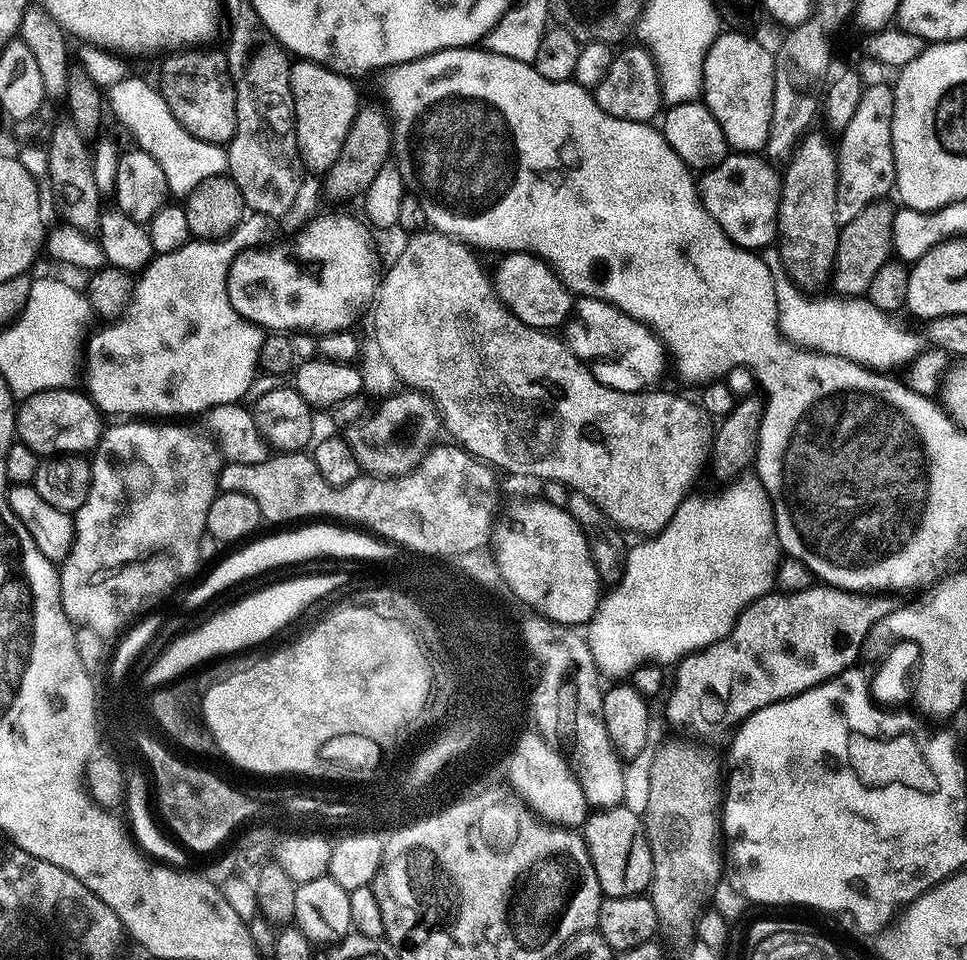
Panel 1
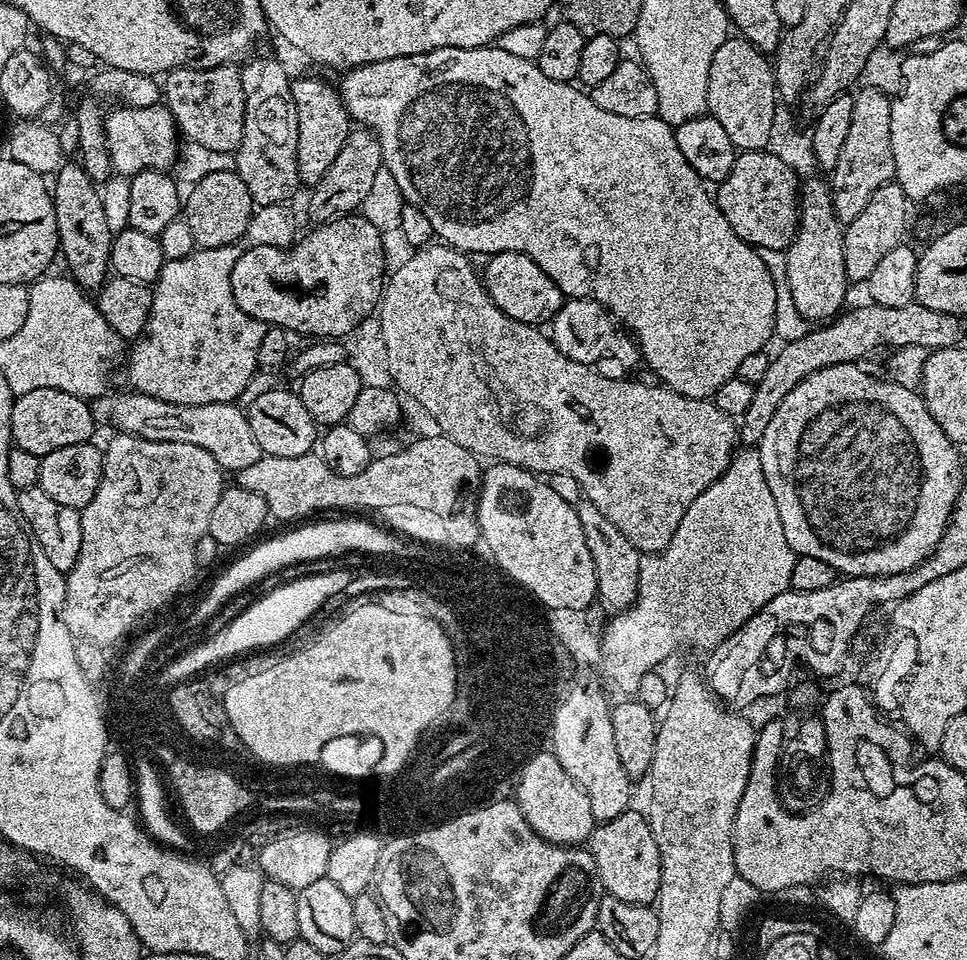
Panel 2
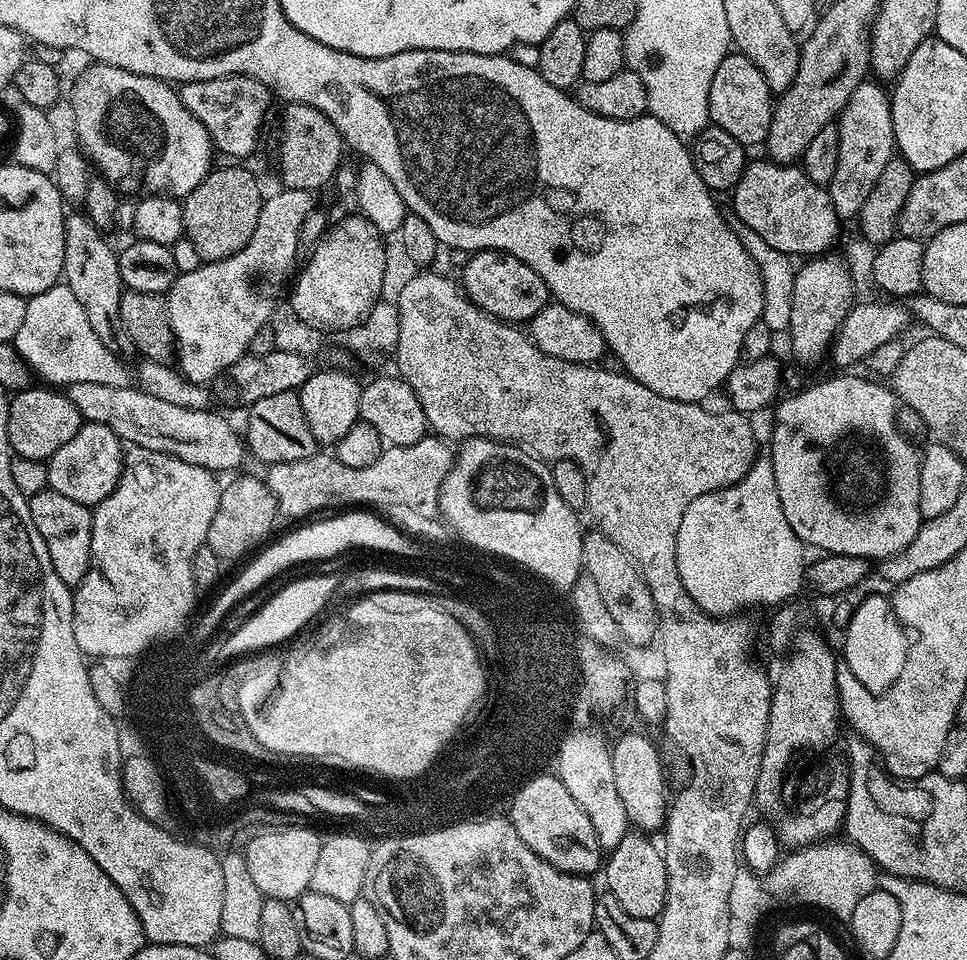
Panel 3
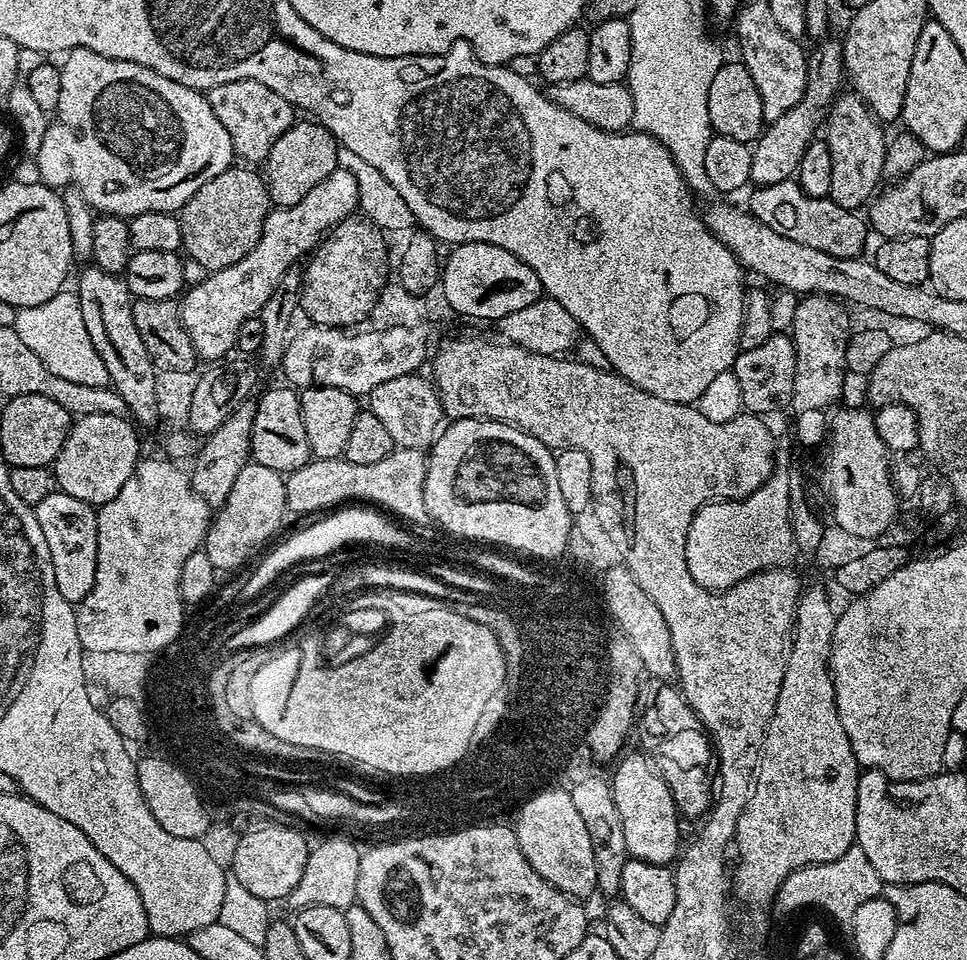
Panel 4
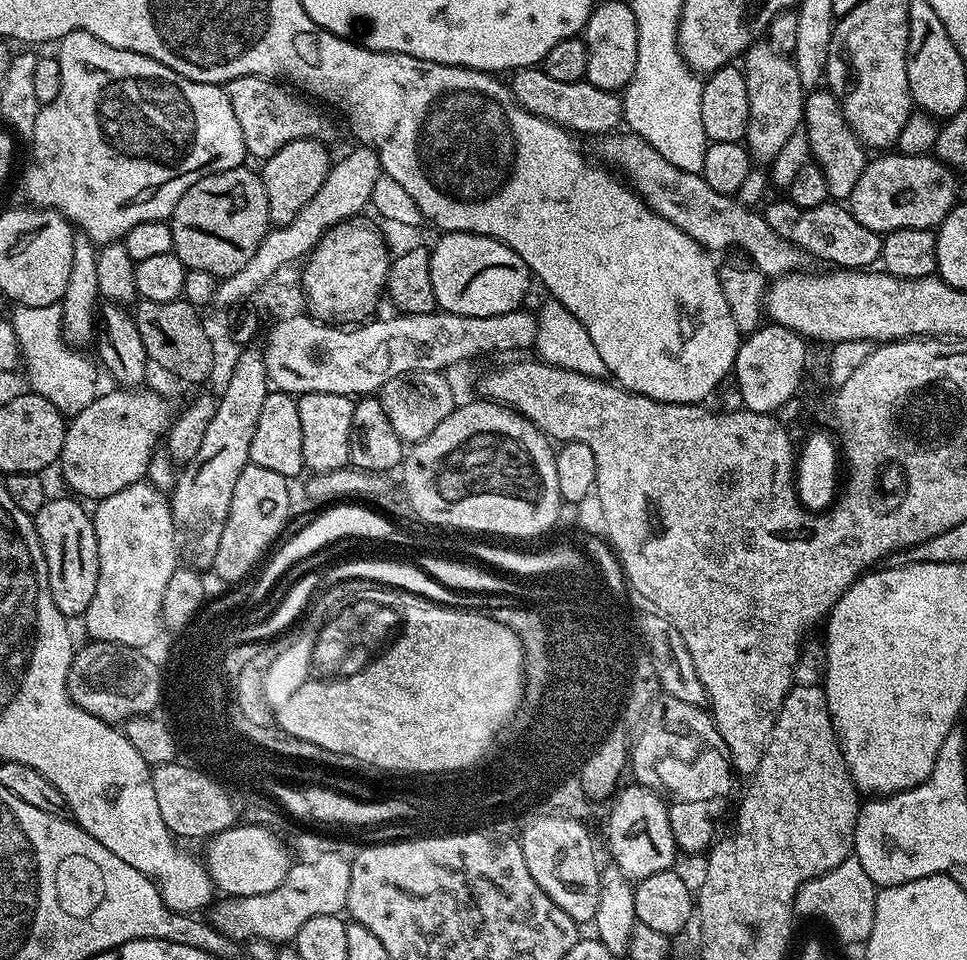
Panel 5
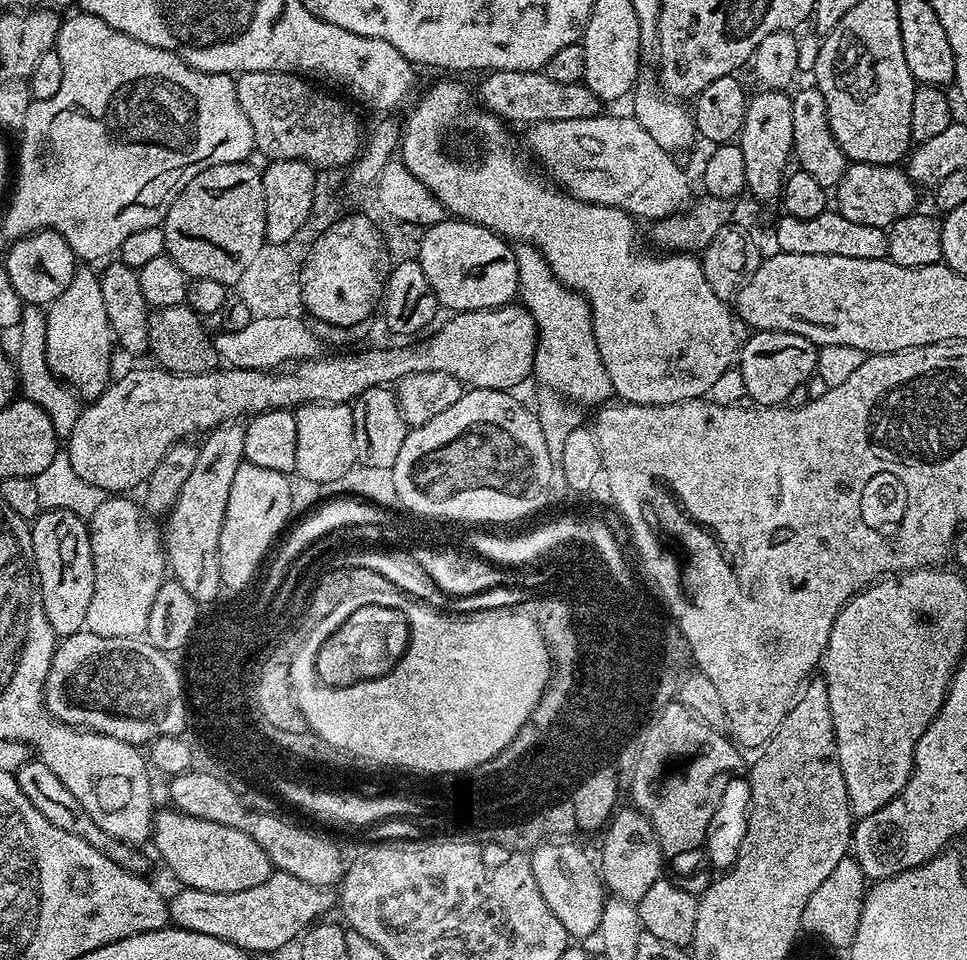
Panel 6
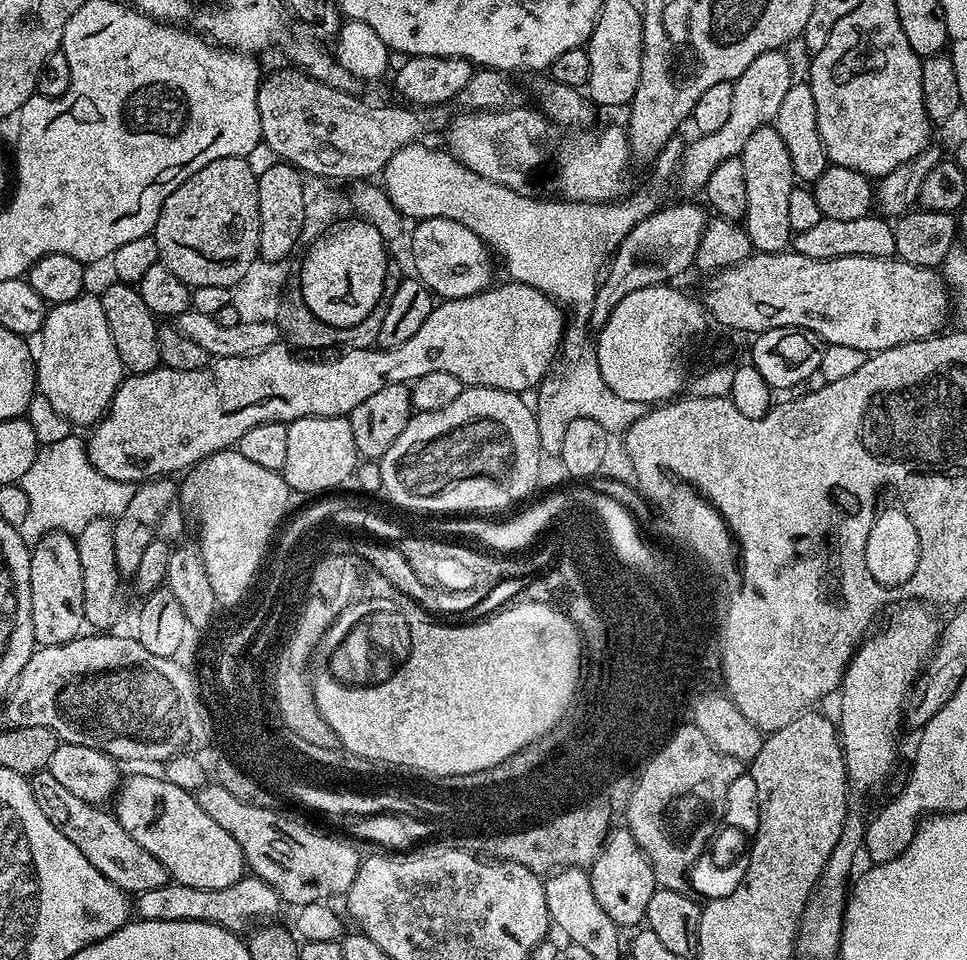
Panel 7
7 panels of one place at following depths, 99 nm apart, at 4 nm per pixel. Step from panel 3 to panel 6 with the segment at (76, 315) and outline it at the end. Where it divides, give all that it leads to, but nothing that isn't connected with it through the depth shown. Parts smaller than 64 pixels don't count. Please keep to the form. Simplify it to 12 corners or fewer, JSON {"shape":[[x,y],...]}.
{"shape":[[25,307],[14,352],[23,399],[67,438],[82,401],[46,362],[46,315]]}

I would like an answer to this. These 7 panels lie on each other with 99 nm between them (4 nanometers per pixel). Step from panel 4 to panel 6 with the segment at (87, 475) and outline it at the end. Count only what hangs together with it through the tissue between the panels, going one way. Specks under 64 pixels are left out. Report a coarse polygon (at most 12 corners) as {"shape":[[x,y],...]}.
{"shape":[[527,308],[458,312],[409,348],[287,370],[117,375],[66,438],[124,494],[175,444],[259,412],[348,404],[410,374],[516,390]]}

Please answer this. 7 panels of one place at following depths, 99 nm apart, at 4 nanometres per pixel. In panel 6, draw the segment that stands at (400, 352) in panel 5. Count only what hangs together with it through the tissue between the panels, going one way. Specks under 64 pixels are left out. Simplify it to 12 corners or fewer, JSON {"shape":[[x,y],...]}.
{"shape":[[299,315],[217,331],[229,368],[280,370],[321,355]]}

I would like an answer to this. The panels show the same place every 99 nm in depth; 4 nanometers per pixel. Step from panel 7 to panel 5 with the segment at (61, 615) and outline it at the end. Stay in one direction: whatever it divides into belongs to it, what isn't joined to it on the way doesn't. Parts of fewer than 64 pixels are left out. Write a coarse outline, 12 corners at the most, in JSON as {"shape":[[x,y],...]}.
{"shape":[[79,499],[34,519],[50,598],[80,618],[98,586],[98,538]]}

